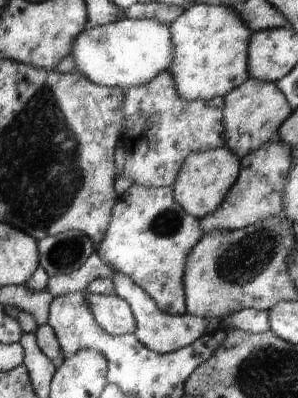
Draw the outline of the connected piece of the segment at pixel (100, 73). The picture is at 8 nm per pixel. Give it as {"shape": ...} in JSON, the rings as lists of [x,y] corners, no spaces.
{"shape":[[[126,19],[98,26],[87,27],[75,40],[73,53],[76,69],[90,81],[109,88],[137,88],[150,84],[159,74],[168,71],[175,55],[170,25],[157,19]]]}

